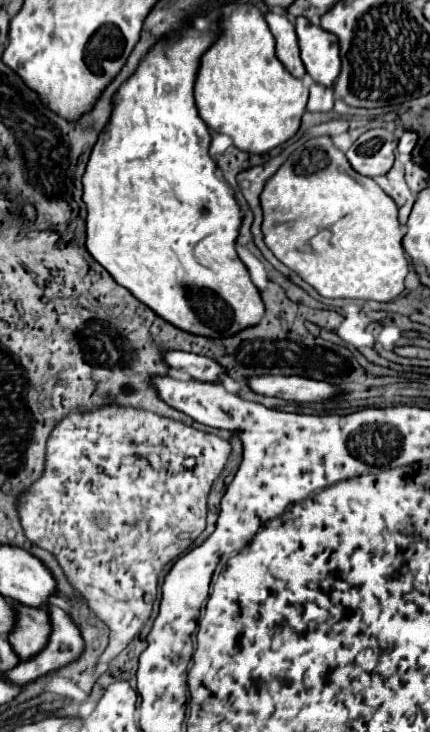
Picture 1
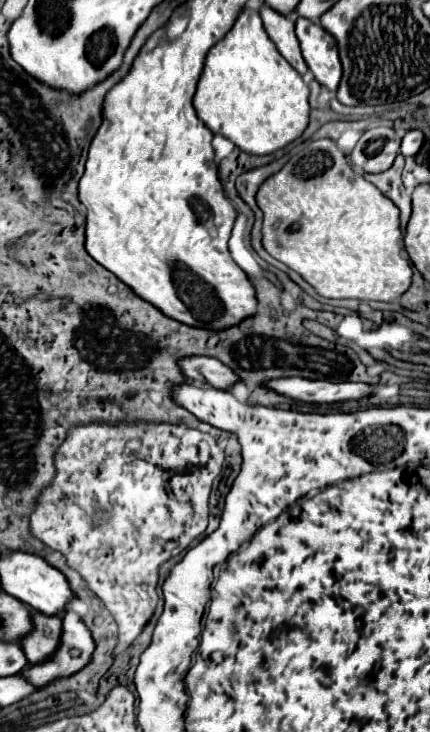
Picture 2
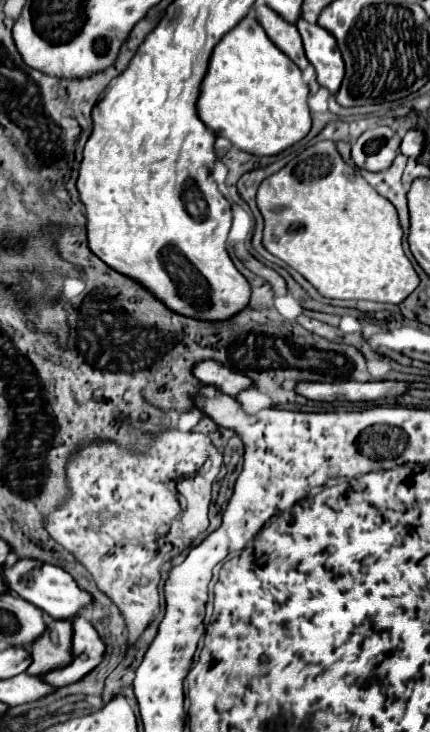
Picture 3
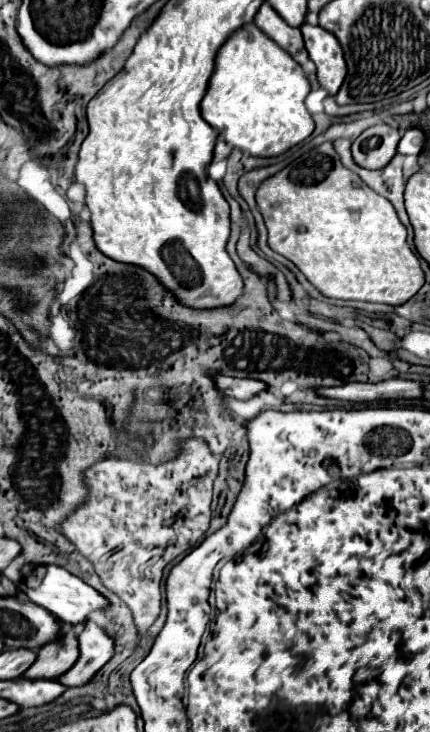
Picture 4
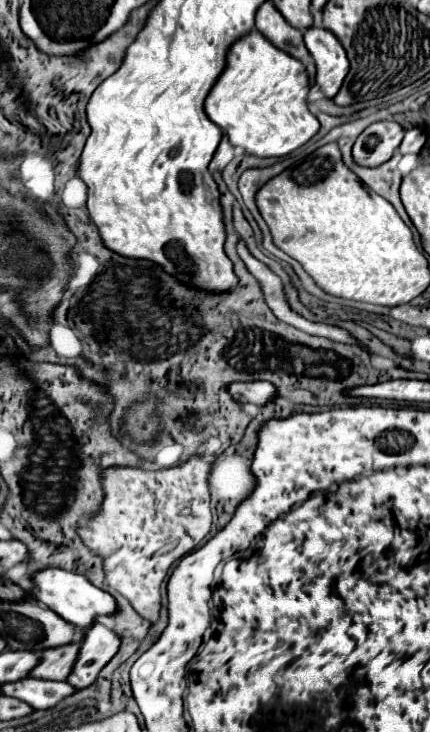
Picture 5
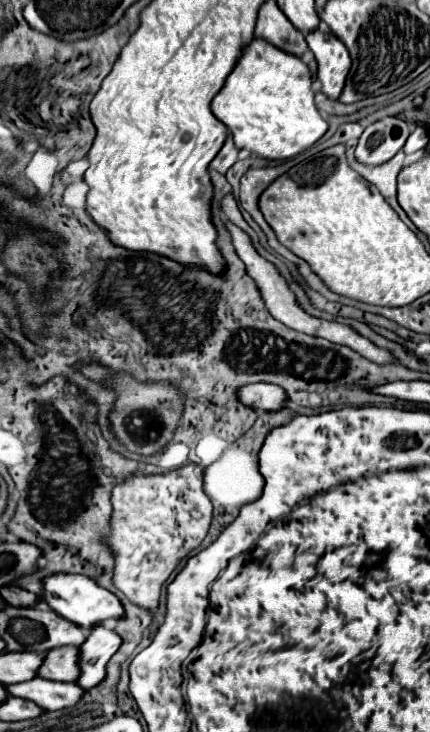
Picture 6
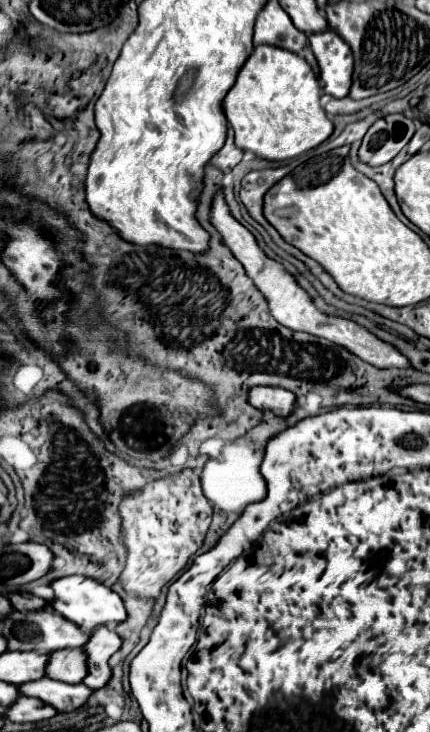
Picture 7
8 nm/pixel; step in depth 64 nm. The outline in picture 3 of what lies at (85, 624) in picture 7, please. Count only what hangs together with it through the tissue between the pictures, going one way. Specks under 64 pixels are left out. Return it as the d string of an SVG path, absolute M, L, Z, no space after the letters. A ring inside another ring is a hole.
M18 560L18 564L14 568L4 568L4 578L8 580L10 590L14 590L24 600L40 606L46 614L50 614L56 620L74 620L80 614L80 610L84 610L86 606L90 606L94 602L94 596L90 592L82 590L76 584L76 580L60 566L40 564L36 560ZM34 568L38 568L38 570L34 570ZM26 574L34 574L34 576L28 582L22 582L22 578Z

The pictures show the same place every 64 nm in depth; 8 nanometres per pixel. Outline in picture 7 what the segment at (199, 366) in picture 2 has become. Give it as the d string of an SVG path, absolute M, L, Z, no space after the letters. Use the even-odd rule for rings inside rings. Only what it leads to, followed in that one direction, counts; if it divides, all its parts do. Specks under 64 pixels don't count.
M260 386L250 390L250 404L258 410L270 410L276 416L288 416L296 408L296 396L284 388Z

